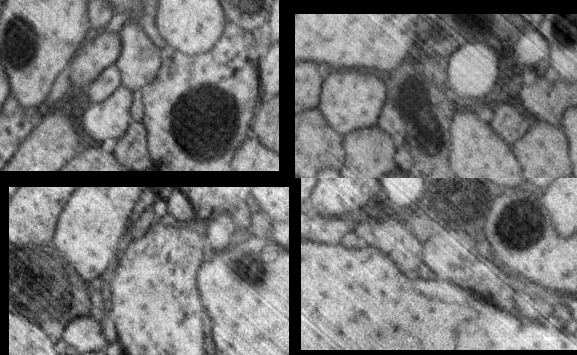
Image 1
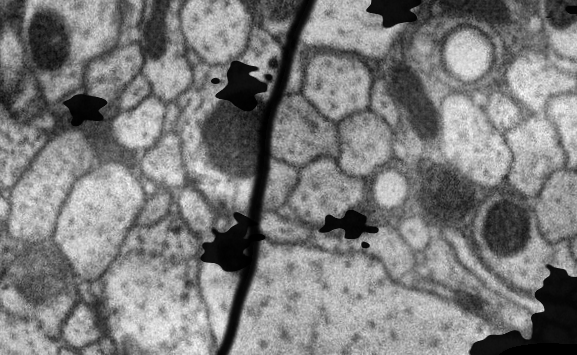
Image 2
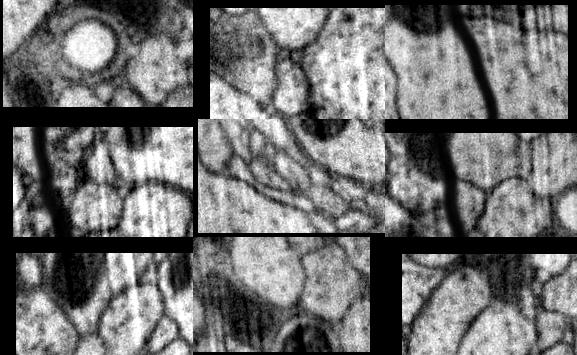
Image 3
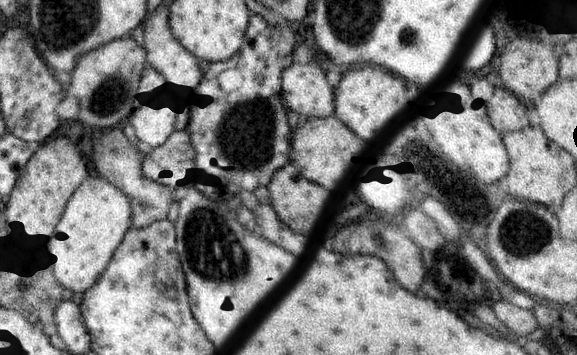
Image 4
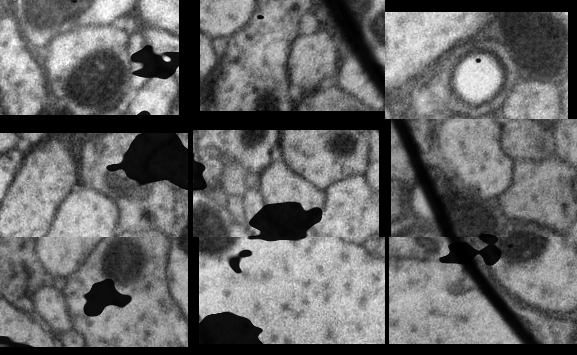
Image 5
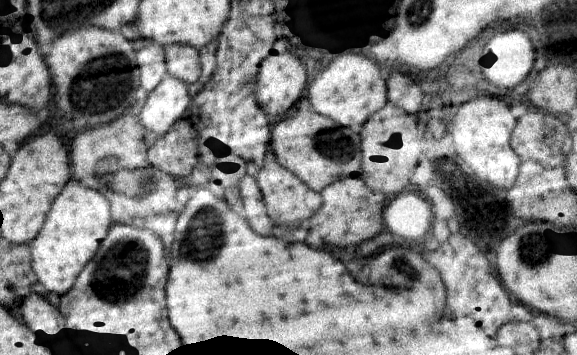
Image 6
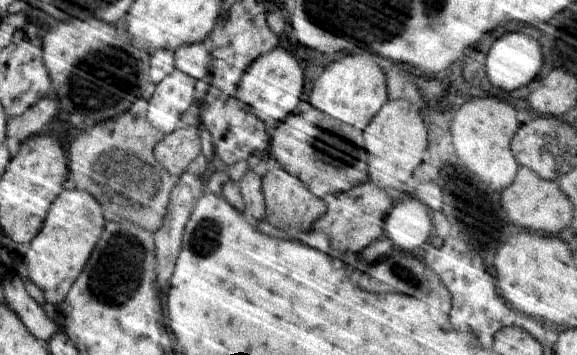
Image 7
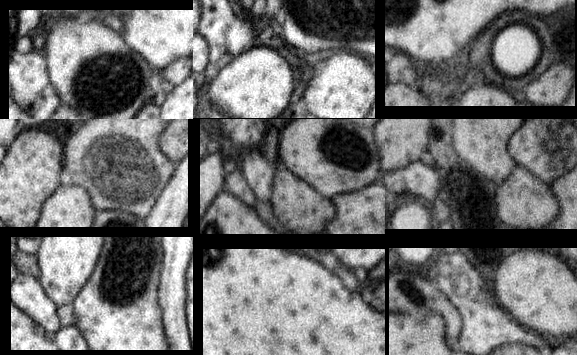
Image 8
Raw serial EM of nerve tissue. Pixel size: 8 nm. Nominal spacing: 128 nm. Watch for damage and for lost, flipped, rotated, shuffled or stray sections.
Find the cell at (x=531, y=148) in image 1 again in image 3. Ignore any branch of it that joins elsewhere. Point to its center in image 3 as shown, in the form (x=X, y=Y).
(x=332, y=285)

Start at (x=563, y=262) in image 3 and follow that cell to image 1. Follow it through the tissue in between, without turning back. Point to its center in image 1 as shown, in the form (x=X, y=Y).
(x=107, y=121)

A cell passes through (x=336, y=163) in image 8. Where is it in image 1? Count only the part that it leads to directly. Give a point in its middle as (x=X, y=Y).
(x=305, y=144)

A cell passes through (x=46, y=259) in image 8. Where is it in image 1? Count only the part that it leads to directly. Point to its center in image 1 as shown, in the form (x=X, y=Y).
(x=95, y=219)

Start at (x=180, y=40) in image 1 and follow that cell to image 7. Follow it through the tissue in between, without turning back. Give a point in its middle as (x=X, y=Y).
(x=171, y=13)

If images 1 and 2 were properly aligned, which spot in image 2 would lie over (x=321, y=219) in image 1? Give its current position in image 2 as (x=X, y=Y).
(x=297, y=220)

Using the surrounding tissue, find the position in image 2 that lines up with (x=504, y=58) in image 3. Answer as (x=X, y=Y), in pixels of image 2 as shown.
(x=324, y=285)

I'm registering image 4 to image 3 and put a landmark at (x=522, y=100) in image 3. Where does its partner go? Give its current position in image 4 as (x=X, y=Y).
(x=334, y=319)

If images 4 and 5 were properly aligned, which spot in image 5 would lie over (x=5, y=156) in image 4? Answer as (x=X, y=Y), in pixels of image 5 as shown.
(x=0, y=161)

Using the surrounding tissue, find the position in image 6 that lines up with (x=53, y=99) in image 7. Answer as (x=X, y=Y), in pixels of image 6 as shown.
(x=53, y=99)

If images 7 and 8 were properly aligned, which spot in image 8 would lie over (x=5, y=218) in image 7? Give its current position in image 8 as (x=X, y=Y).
(x=0, y=208)

